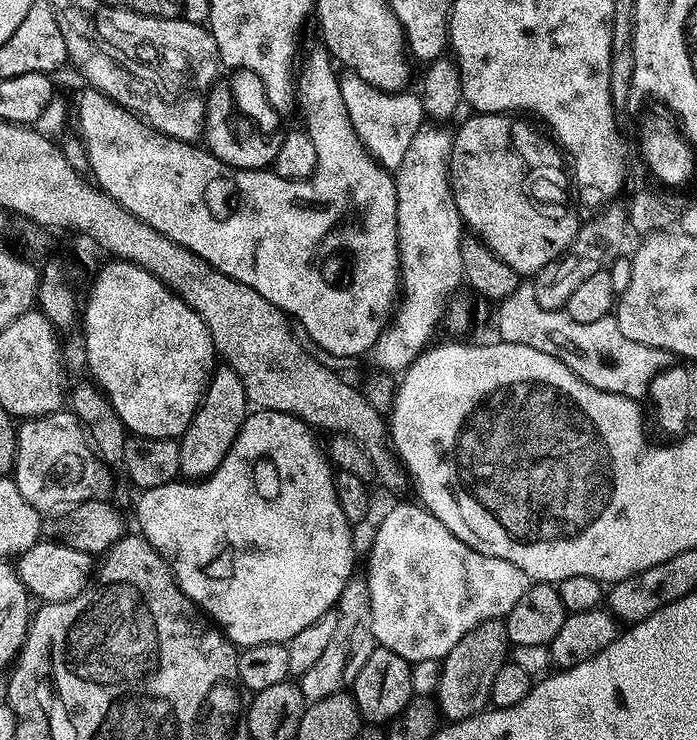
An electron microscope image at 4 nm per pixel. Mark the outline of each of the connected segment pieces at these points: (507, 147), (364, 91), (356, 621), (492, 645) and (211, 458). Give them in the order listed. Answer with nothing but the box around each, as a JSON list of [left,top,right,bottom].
[[448,114,576,277],[340,74,425,168],[298,575,378,702],[434,620,510,722],[179,367,250,482]]

